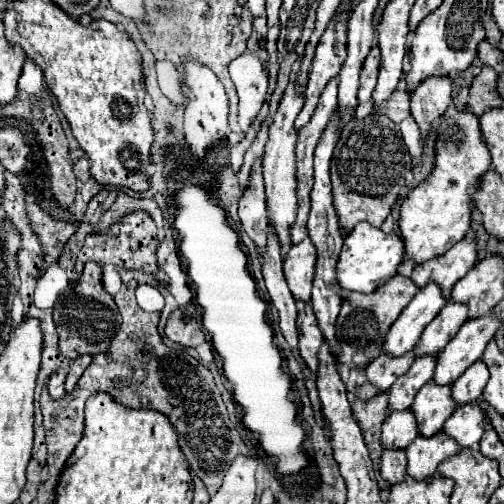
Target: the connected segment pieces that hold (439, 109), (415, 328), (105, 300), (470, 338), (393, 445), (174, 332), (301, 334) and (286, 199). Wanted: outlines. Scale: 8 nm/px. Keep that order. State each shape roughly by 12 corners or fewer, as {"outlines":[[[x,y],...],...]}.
{"outlines":[[[430,77],[412,93],[410,111],[428,137],[452,103],[452,79]],[[428,283],[384,339],[392,357],[410,353],[424,327],[446,305]],[[86,263],[54,303],[70,393],[122,317],[104,291],[102,265]],[[466,321],[438,353],[432,381],[454,383],[482,357],[502,321]],[[410,409],[394,411],[382,425],[384,449],[406,449],[418,429]],[[192,303],[170,313],[164,333],[182,347],[206,341]],[[310,303],[298,311],[300,355],[308,369],[318,369],[318,349],[324,335]],[[300,61],[264,149],[270,227],[284,249],[296,219],[296,129]]]}

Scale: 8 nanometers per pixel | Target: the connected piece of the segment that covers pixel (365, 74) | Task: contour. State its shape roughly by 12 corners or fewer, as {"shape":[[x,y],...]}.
{"shape":[[372,47],[360,73],[358,103],[372,99],[380,49]]}

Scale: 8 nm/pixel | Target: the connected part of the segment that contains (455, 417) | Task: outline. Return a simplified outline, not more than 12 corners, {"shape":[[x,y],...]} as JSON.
{"shape":[[474,403],[454,409],[444,433],[466,449],[480,441],[488,419]]}

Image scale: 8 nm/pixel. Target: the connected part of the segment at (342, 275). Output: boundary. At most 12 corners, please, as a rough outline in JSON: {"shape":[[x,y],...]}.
{"shape":[[370,223],[344,239],[336,279],[372,293],[396,275],[404,245]]}

